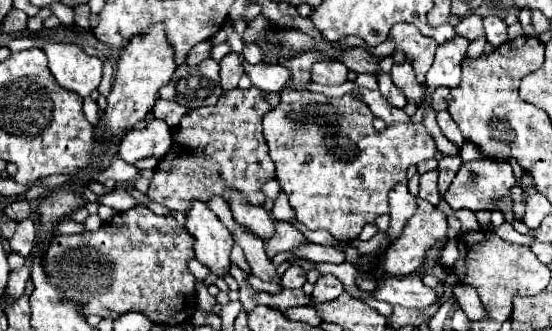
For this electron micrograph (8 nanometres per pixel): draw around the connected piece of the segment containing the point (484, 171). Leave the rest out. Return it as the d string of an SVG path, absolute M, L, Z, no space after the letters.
M482 158L482 160L472 160L460 166L460 170L456 172L456 178L452 180L450 188L444 194L444 200L450 204L452 210L500 210L506 212L504 208L498 206L498 200L510 198L510 190L516 186L514 174L512 174L512 166L508 162L494 162L490 158Z

